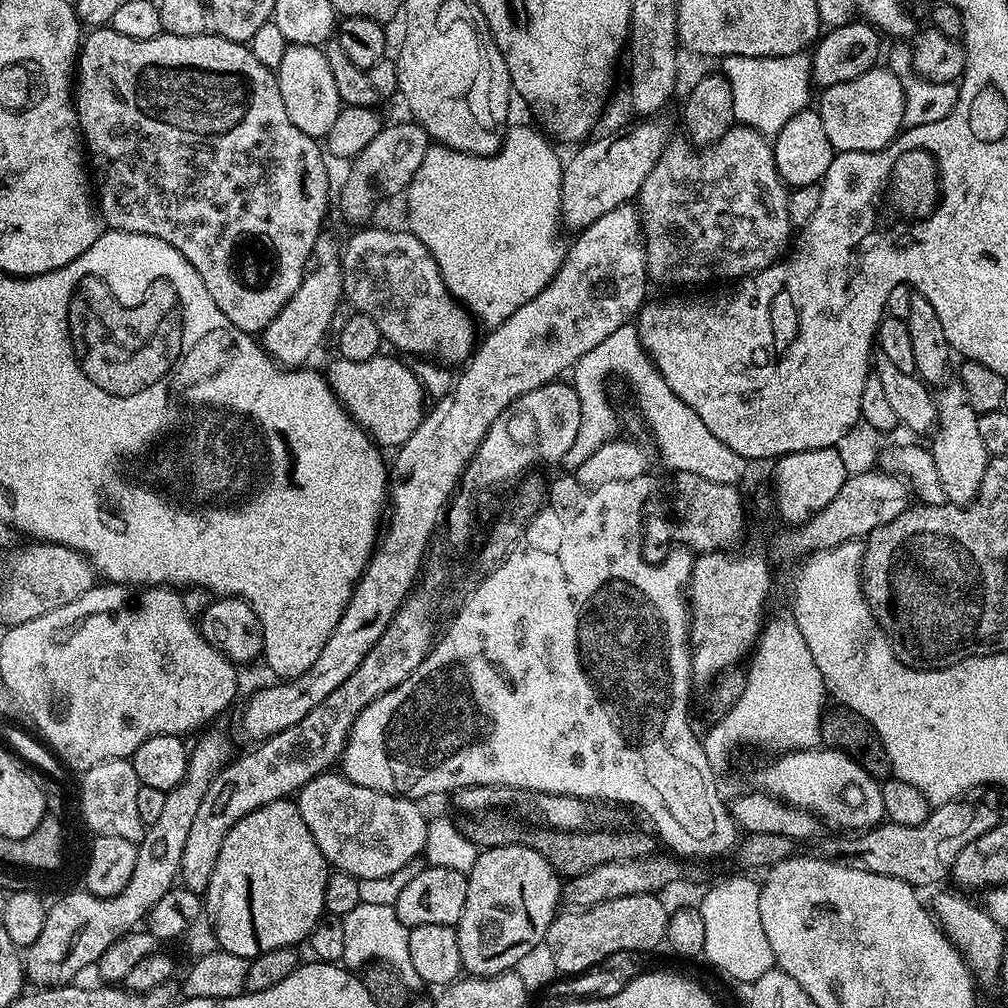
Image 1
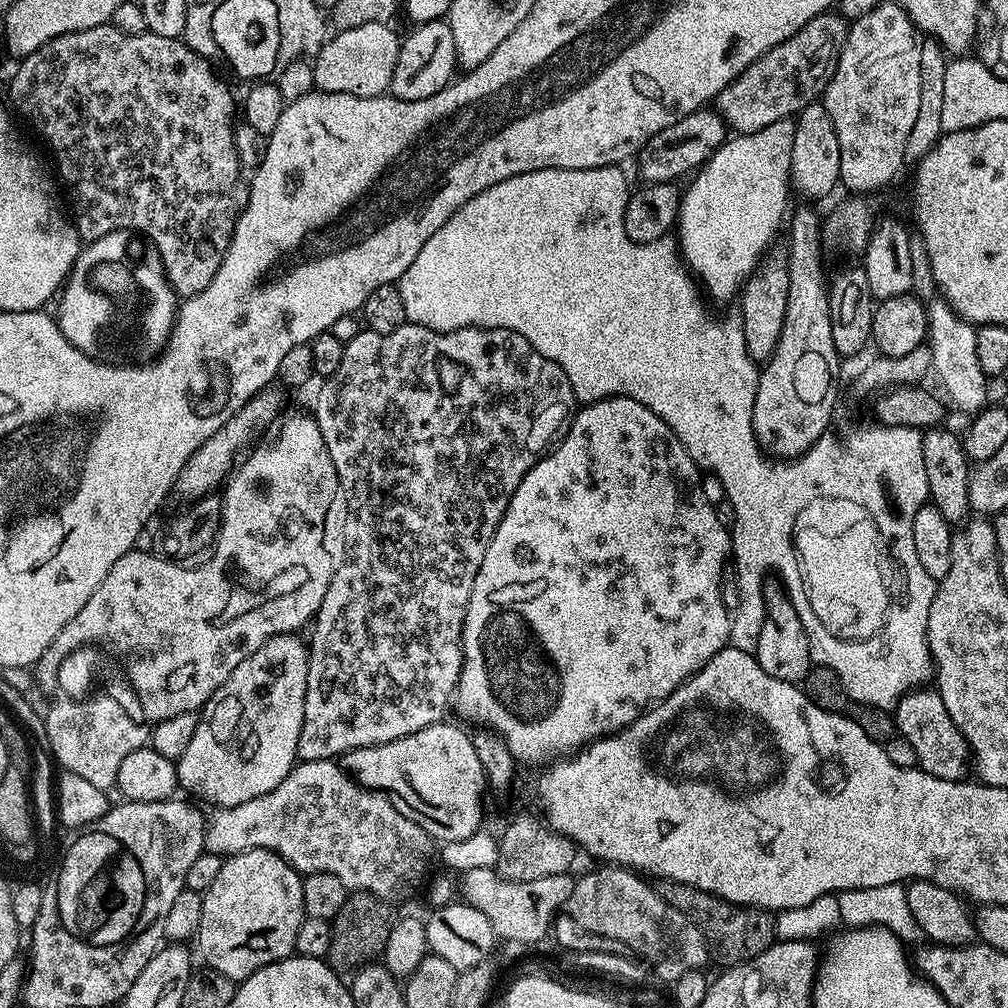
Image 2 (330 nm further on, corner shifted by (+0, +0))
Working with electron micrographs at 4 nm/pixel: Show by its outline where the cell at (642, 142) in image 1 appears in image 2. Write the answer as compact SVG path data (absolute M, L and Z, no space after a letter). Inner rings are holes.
M829 10L820 16L816 16L798 34L786 38L786 42L778 42L762 58L758 58L730 86L726 86L716 96L714 101L715 111L724 118L725 124L733 133L743 134L746 132L757 132L766 126L774 126L774 122L795 117L808 104L815 104L823 97L828 84L832 81L832 75L836 69L836 63L840 57L840 51L844 49L844 43L848 40L849 21L840 15L839 11Z

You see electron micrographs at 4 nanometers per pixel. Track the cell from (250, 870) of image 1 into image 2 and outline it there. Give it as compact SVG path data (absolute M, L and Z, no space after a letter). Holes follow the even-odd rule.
M251 848L227 857L220 865L218 878L210 882L202 895L201 924L194 940L195 943L200 943L200 952L208 963L205 965L211 971L226 974L226 978L239 982L262 970L267 964L285 960L295 953L298 926L302 926L305 917L302 906L302 876L278 853L265 848Z

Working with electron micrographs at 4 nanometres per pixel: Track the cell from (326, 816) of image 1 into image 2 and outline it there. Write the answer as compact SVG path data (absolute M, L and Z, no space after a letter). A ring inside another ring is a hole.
M306 760L297 763L262 798L250 798L242 806L216 808L204 825L204 846L221 858L235 856L251 848L265 848L278 855L301 874L325 872L347 886L352 892L369 892L389 902L408 900L420 883L425 883L428 863L434 858L434 841L418 822L410 822L406 814L398 814L382 792L371 792L356 784L336 760Z

